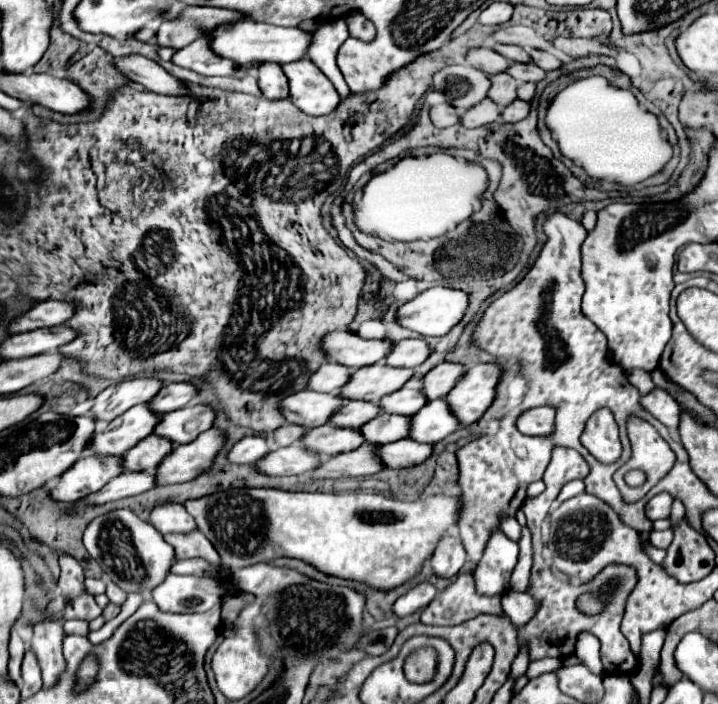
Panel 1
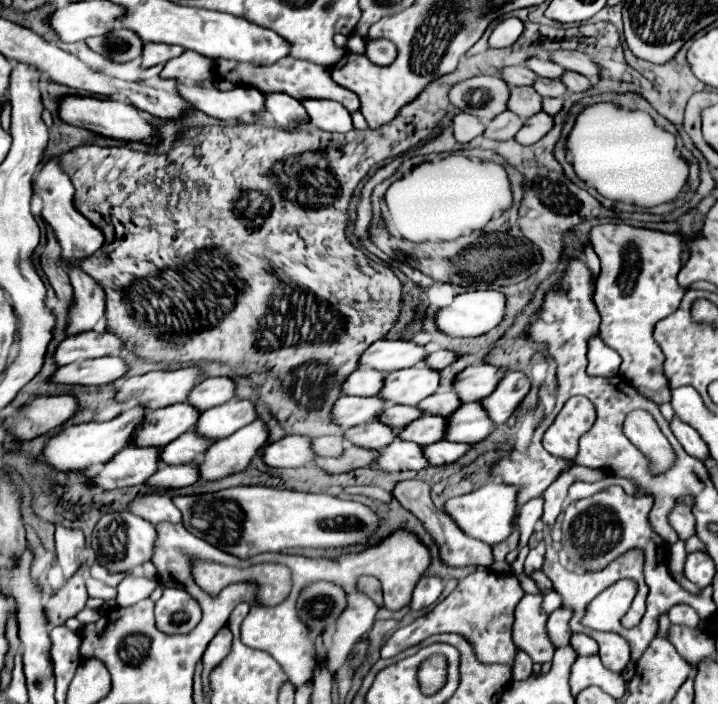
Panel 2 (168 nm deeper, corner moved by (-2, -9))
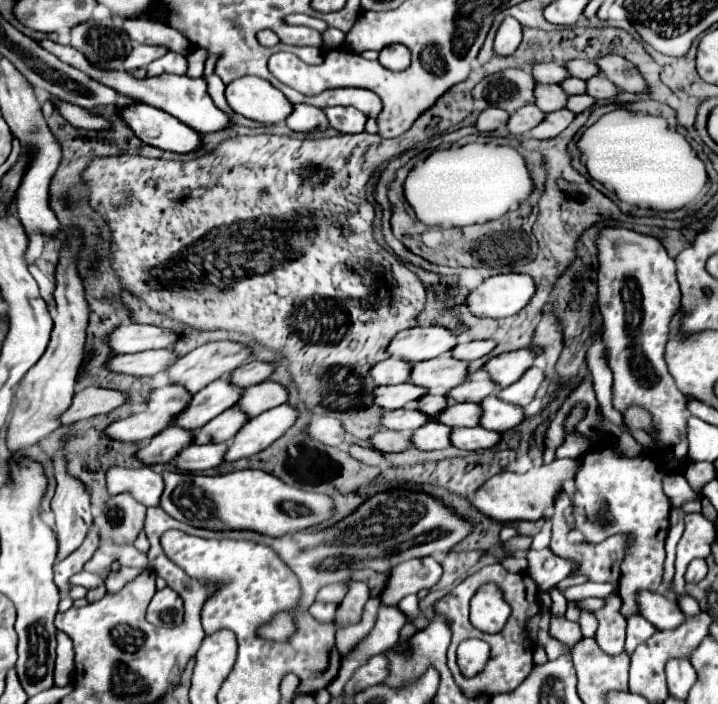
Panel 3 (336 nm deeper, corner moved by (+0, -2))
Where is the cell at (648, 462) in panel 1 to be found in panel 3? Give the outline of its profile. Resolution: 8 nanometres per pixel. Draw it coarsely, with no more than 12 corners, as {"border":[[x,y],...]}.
{"border":[[591,449],[575,475],[585,541],[633,535],[622,615],[663,577],[671,501],[651,457]]}

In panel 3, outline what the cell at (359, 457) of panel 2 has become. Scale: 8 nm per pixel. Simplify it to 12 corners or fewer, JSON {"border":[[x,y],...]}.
{"border":[[401,431],[375,433],[371,443],[385,453],[403,451],[411,445]]}

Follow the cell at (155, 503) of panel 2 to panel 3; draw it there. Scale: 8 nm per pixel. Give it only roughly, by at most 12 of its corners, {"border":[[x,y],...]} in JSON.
{"border":[[111,465],[111,495],[129,491],[145,507],[159,505],[163,479],[151,467]]}

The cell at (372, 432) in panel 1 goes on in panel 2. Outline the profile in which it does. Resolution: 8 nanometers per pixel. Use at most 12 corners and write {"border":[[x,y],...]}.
{"border":[[421,416],[397,430],[399,440],[433,444],[443,440],[445,418]]}

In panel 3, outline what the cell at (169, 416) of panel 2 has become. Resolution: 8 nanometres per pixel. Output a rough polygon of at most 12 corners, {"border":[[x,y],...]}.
{"border":[[217,379],[193,395],[173,425],[201,429],[245,389]]}

